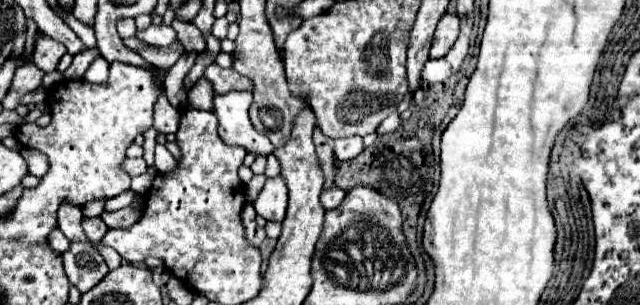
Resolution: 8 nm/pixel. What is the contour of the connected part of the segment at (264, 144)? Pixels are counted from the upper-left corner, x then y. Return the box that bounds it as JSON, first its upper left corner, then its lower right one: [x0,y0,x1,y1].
[215,93,275,157]

